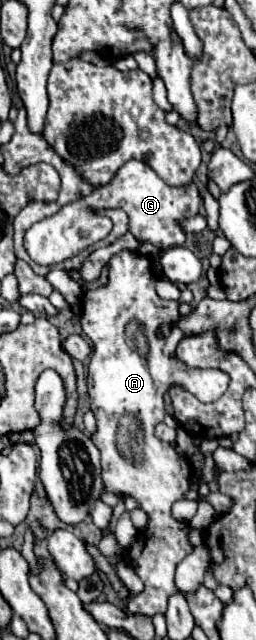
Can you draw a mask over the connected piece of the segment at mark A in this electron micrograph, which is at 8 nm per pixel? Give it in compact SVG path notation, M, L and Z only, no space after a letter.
M121 251L119 255L113 255L109 261L109 283L95 291L85 291L83 295L83 313L81 313L81 327L93 341L93 353L89 363L89 399L91 399L91 411L97 419L97 433L91 437L97 449L101 451L101 465L103 465L103 485L105 491L121 493L123 497L135 497L141 503L141 509L149 515L149 525L143 529L143 537L137 537L137 541L127 549L127 557L131 559L135 573L143 579L145 589L137 597L129 597L127 609L129 613L143 613L143 615L155 615L165 613L167 609L167 597L177 593L175 587L175 567L177 563L189 555L193 549L187 543L187 531L189 525L181 523L171 517L171 505L177 499L183 499L183 495L189 491L189 477L191 477L191 465L185 455L179 455L169 443L159 441L153 435L155 423L163 419L163 395L169 389L169 385L179 383L181 387L193 391L193 395L199 401L215 401L219 399L225 389L229 387L229 375L221 373L221 369L195 369L179 361L177 357L169 357L163 353L165 337L159 337L159 329L163 325L171 325L177 321L177 301L165 301L157 297L155 293L155 277L151 271L151 259L145 255L139 255L135 251Z

